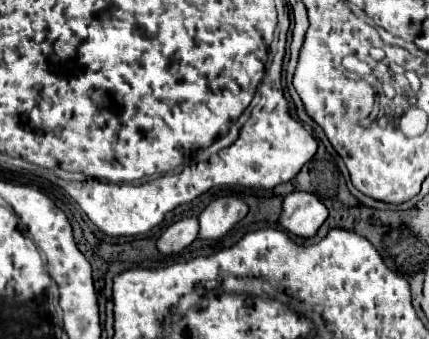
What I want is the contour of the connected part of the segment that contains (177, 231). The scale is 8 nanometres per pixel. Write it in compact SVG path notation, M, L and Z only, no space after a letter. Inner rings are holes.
M195 216L183 218L165 230L165 234L157 242L157 248L165 254L179 252L185 246L189 246L197 238L197 234L199 234L199 220Z

